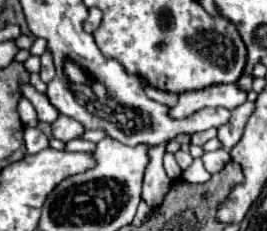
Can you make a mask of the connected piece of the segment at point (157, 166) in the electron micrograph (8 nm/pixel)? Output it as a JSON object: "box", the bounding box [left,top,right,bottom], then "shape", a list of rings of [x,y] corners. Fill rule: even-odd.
{"box":[143,142,171,208],"shape":[[[163,142],[159,146],[149,146],[149,150],[147,150],[149,164],[145,166],[145,172],[143,172],[143,200],[151,208],[157,208],[161,204],[163,196],[167,194],[167,190],[171,188],[171,180],[163,170],[165,146],[167,146],[167,142]]]}

